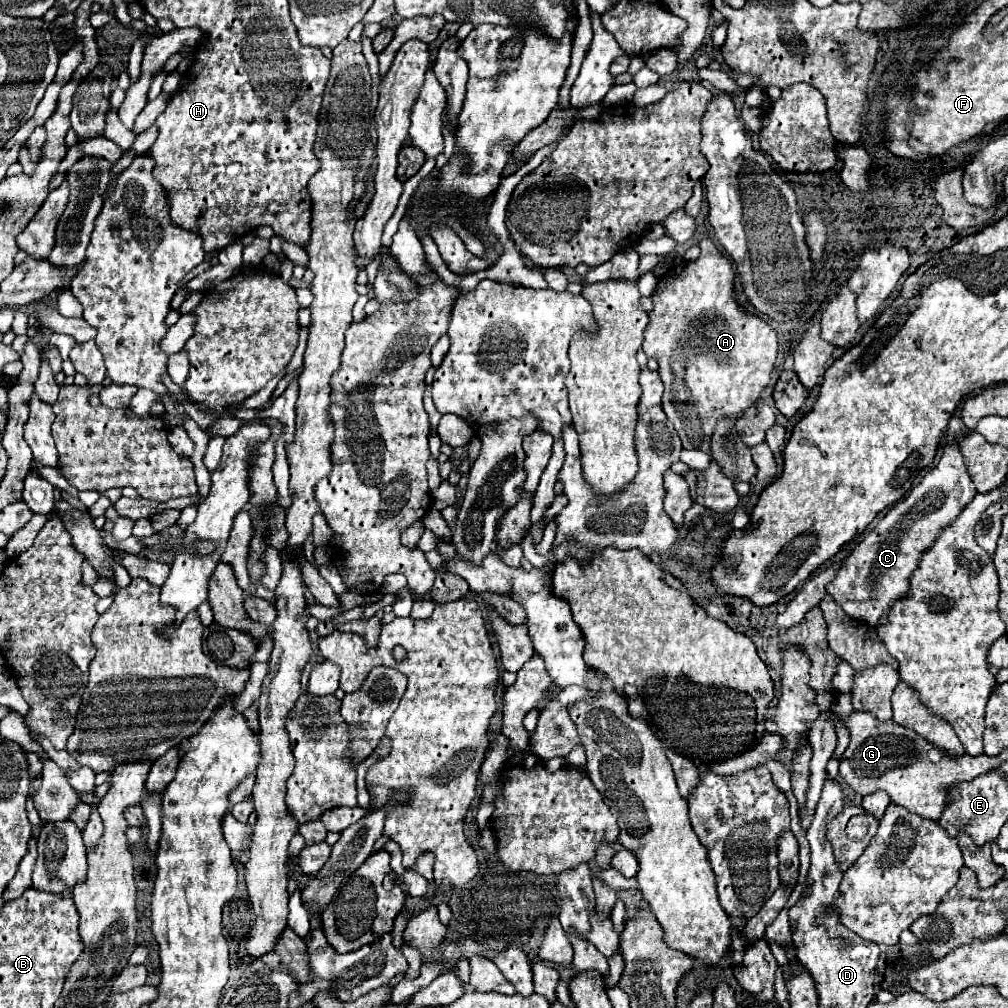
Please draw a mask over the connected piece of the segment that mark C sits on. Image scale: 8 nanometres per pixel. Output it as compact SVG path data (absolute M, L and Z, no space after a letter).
M951 441L937 467L931 469L919 485L911 489L911 493L895 503L871 529L865 539L855 547L855 551L847 557L837 577L827 585L827 593L843 607L843 611L857 621L863 621L871 627L879 625L879 619L893 607L895 601L909 595L909 579L919 567L919 559L923 551L935 543L939 531L949 527L959 511L977 495L975 485L967 473L963 457L955 441Z

